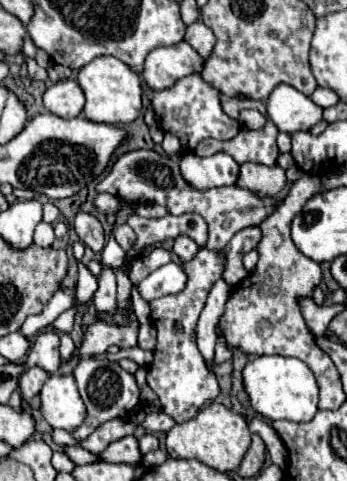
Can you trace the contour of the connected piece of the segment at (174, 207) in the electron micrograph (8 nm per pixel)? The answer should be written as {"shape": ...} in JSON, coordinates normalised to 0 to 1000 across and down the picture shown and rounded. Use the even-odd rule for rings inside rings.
{"shape":[[[392,310],[346,322],[317,360],[277,385],[282,401],[317,401],[329,410],[346,410],[369,426],[409,426],[409,422],[455,422],[478,430],[490,447],[530,447],[530,443],[571,443],[594,455],[605,493],[599,493],[599,518],[640,526],[657,509],[657,501],[703,472],[755,464],[784,435],[801,426],[784,410],[749,414],[715,393],[692,393],[680,385],[663,389],[611,389],[611,393],[565,393],[542,385],[519,364],[519,343],[507,326],[455,322],[432,310]]]}

